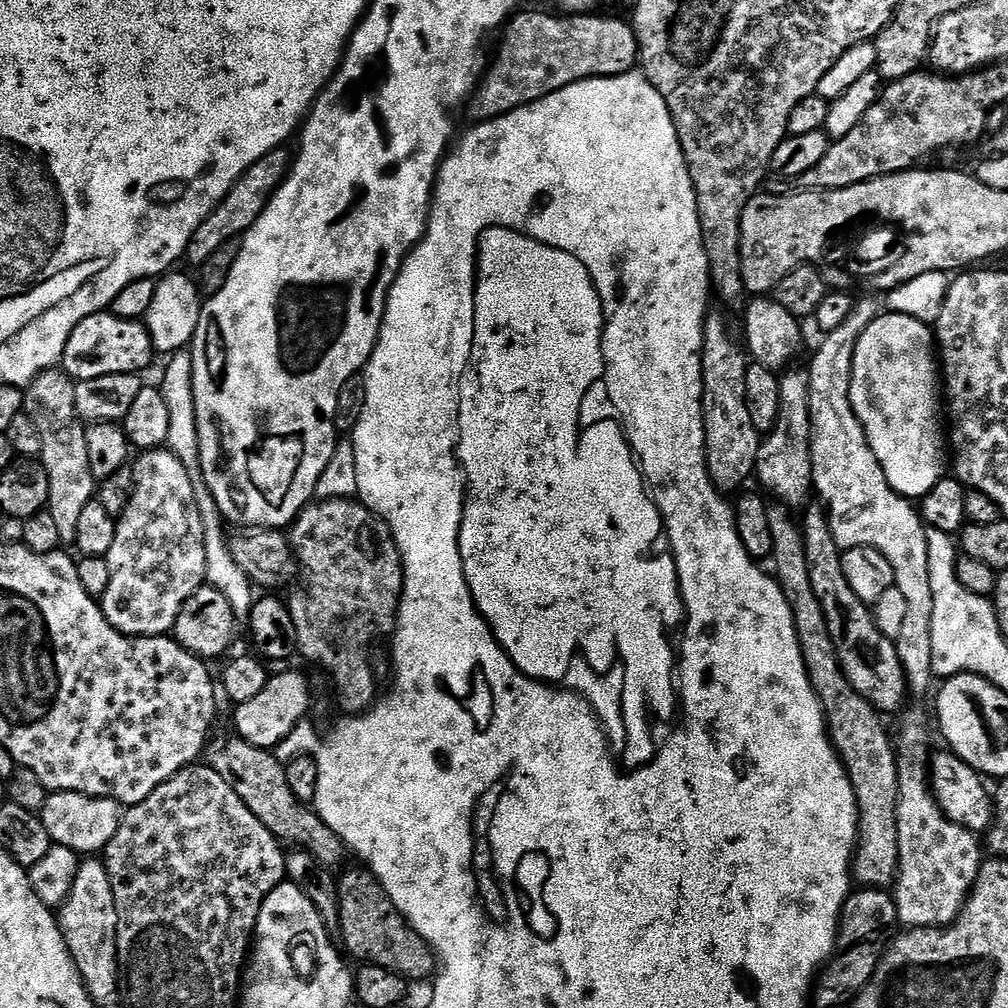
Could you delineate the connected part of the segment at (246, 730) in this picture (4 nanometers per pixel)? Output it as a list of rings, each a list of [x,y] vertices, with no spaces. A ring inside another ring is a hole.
[[[280,672],[269,675],[266,686],[250,702],[235,705],[236,732],[235,735],[256,748],[269,750],[279,749],[280,743],[287,738],[309,715],[308,707],[312,704],[312,688],[308,680],[300,672]]]

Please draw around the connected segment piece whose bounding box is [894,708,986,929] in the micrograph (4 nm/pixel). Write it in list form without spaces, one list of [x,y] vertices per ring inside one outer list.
[[[916,708],[913,712],[905,711],[904,729],[898,736],[898,844],[900,846],[900,870],[898,873],[898,887],[894,895],[901,925],[913,928],[942,928],[951,926],[968,902],[976,880],[980,877],[980,870],[985,863],[986,856],[980,853],[982,840],[975,832],[955,824],[946,816],[936,801],[936,794],[930,783],[930,755],[928,756],[928,743],[934,736],[934,728],[928,725],[928,716],[922,709]]]

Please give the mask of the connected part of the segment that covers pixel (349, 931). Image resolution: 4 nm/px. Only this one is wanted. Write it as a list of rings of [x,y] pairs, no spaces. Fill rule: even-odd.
[[[363,867],[348,872],[338,880],[340,897],[339,935],[344,935],[343,947],[348,947],[347,955],[361,960],[361,965],[384,967],[390,972],[404,977],[408,982],[431,977],[438,968],[438,957],[423,938],[412,929],[406,917],[396,909],[390,894],[381,886],[375,874]]]

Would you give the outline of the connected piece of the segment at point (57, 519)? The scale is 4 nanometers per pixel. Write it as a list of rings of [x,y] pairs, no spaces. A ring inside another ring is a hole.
[[[63,370],[42,373],[27,385],[24,412],[32,419],[40,435],[39,459],[50,478],[50,498],[46,511],[58,526],[61,545],[75,545],[82,510],[86,510],[86,506],[97,495],[98,482],[90,474],[90,454],[86,454],[86,428],[76,415],[76,384],[72,377]]]

